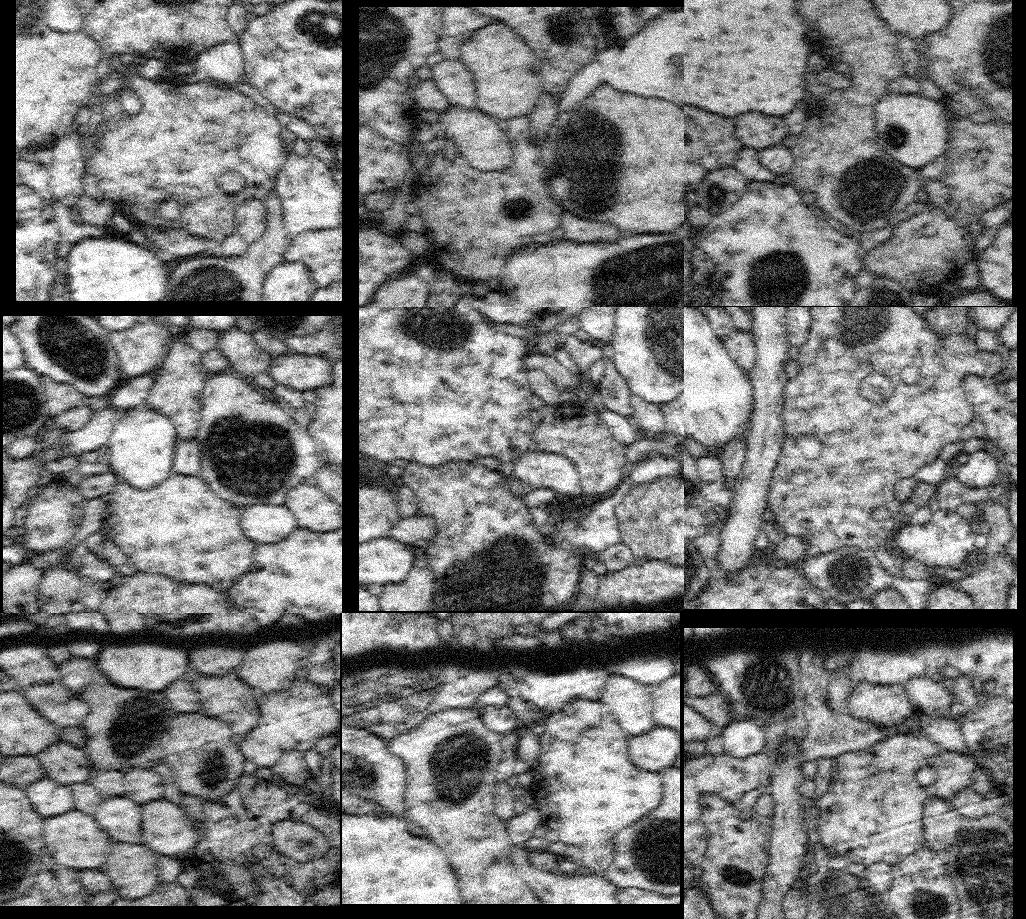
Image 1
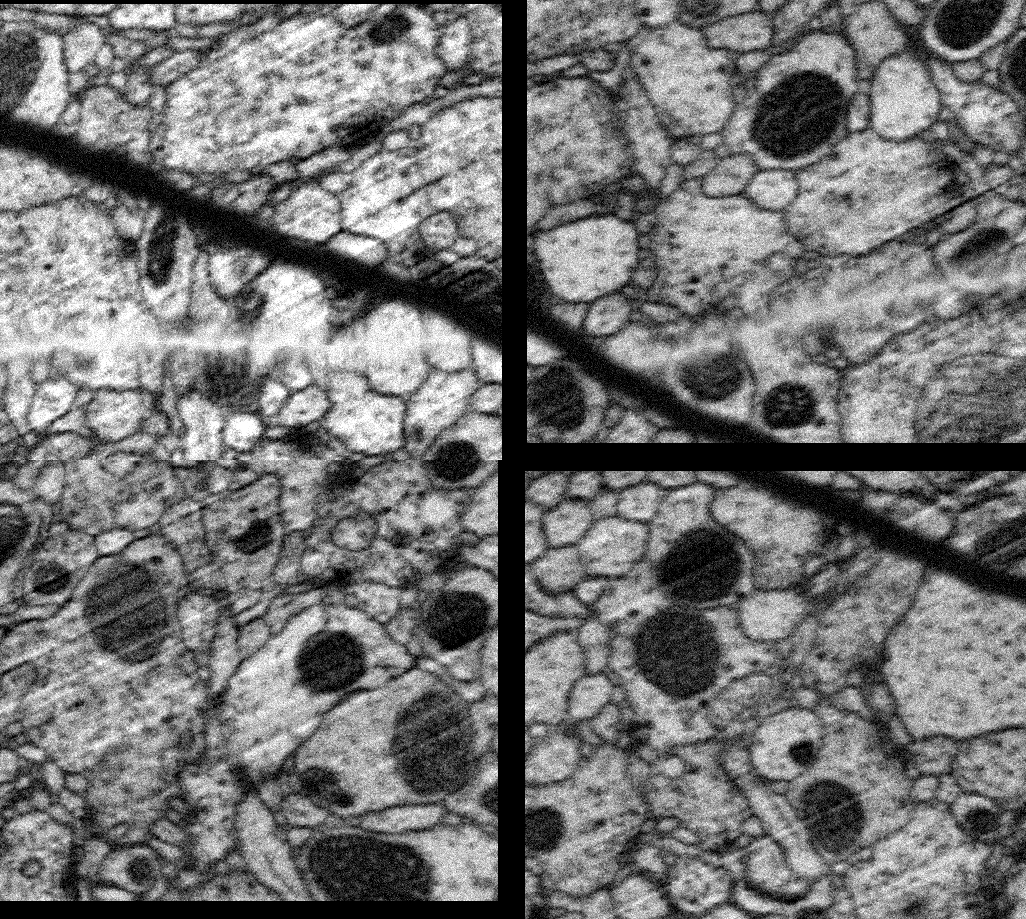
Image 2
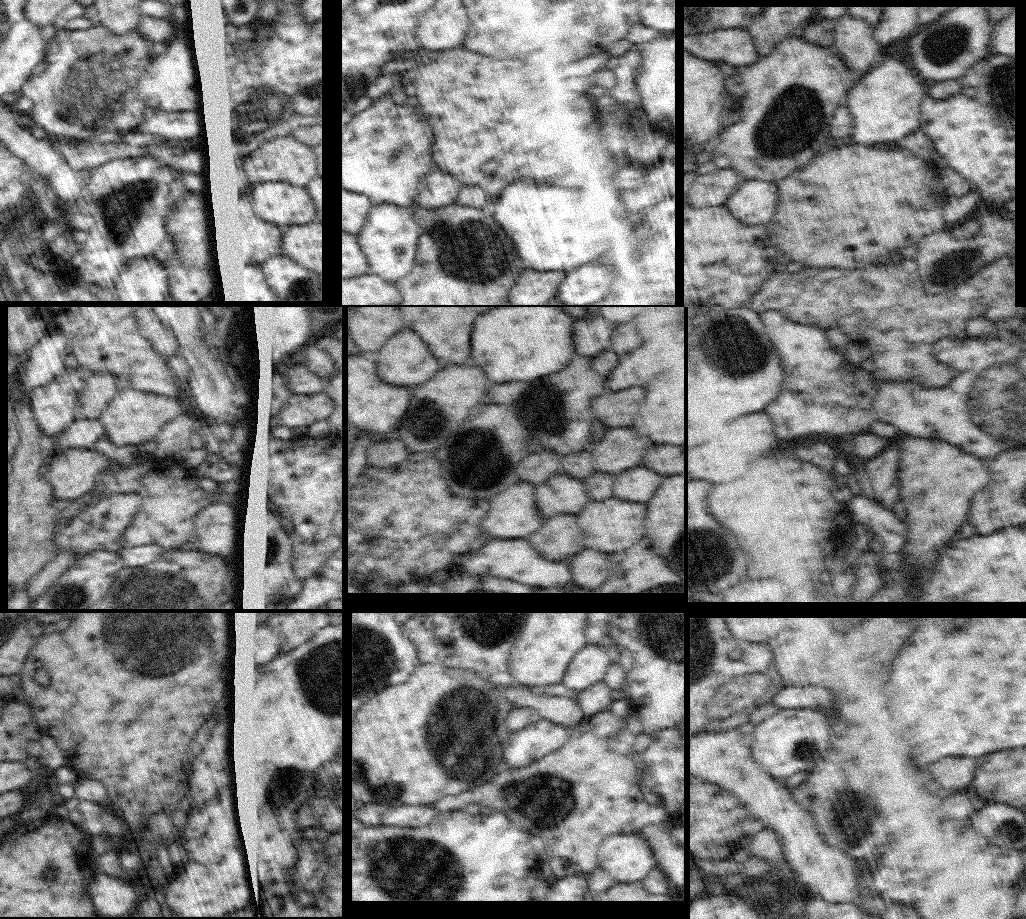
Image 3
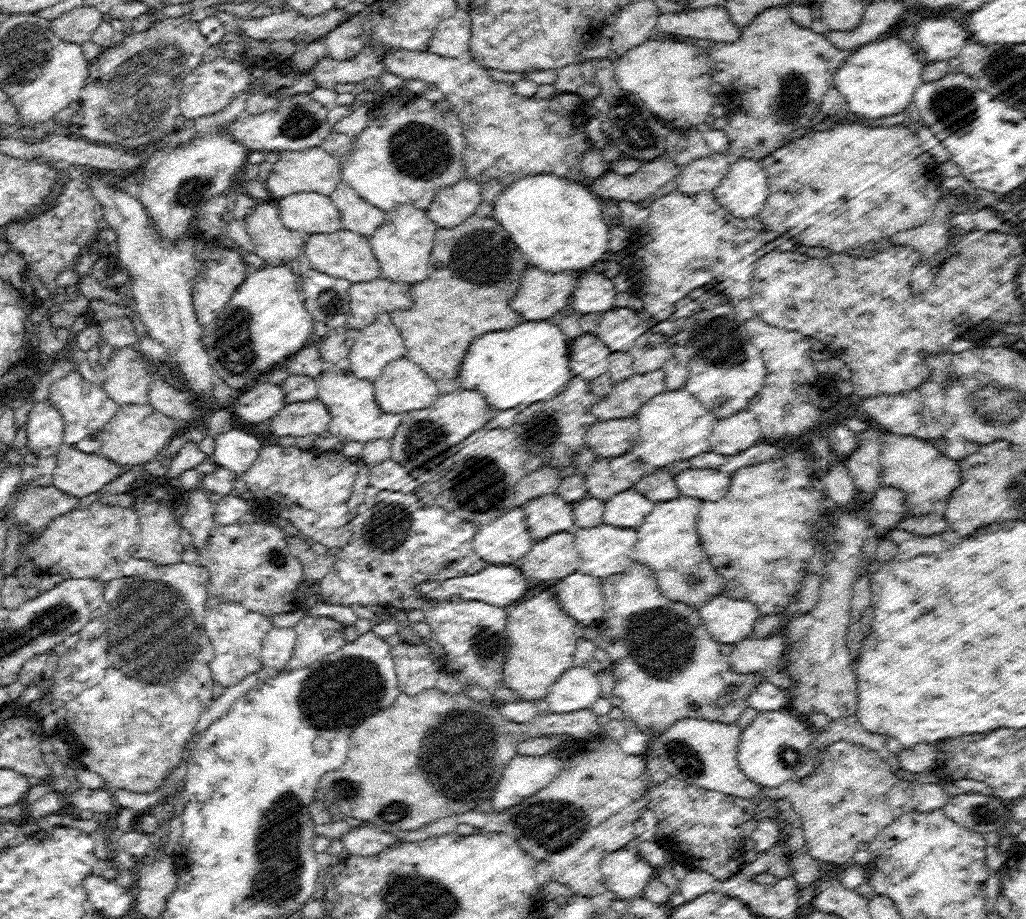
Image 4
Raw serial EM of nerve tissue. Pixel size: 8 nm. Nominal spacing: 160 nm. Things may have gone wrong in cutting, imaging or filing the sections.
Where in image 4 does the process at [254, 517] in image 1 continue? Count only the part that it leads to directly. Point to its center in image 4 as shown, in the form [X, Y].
[744, 191]

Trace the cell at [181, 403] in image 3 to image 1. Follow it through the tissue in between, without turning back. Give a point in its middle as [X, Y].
[888, 707]

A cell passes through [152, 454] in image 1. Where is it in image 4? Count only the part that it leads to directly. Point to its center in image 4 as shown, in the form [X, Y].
[878, 80]

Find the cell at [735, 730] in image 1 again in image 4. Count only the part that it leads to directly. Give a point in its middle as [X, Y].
[234, 449]

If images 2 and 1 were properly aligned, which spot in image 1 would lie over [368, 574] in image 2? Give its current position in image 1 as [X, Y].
[290, 885]

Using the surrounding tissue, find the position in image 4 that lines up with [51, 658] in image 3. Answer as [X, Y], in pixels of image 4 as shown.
[59, 670]

